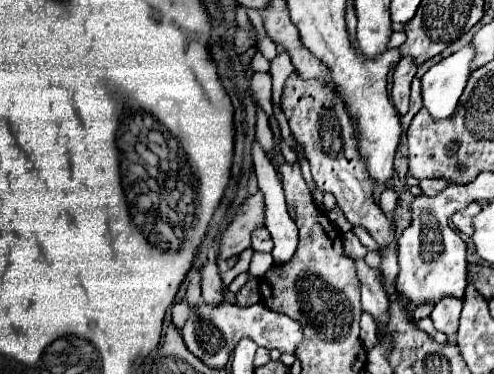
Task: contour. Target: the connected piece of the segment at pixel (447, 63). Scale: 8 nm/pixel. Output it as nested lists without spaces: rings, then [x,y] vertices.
[[[468,44],[430,66],[422,76],[422,102],[434,118],[448,118],[458,106],[462,90],[472,74],[474,46]]]

